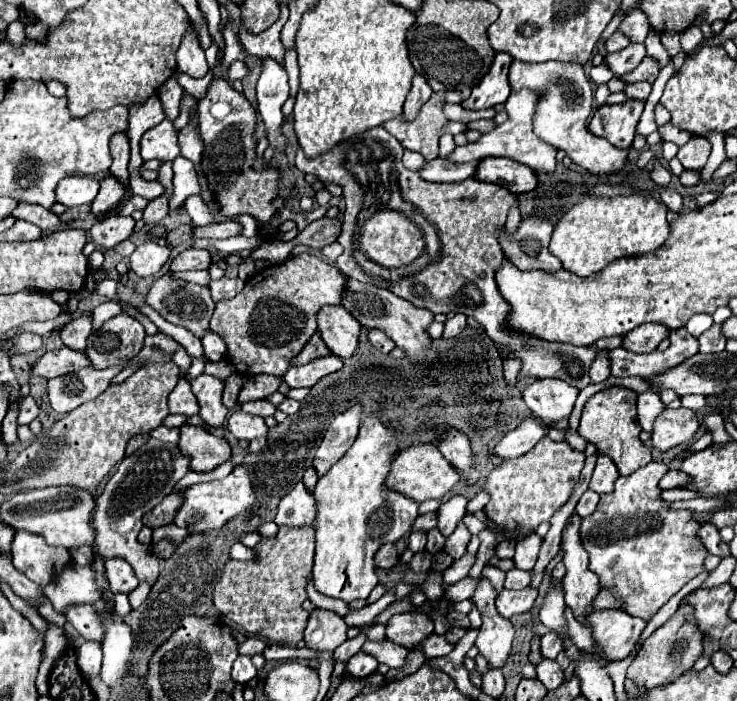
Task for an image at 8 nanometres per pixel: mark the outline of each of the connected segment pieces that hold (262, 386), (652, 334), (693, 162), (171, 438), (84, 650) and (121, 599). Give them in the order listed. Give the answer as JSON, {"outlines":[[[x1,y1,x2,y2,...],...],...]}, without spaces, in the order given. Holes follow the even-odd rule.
{"outlines":[[[258,374,248,375,244,379,242,391,238,393,238,405,246,401,266,399,272,391,277,391,283,379,272,375],[274,387,274,389,272,389]],[[656,323,640,325,623,337,622,344,632,353,652,353,666,335,668,335,668,329,664,325,656,325],[648,349,652,349,652,351,648,351]],[[694,135,684,147,680,147,676,157,688,171,700,171,706,165,708,155,710,155,710,143,704,137]],[[160,425,160,427,156,427,156,429,152,429,152,431,150,431,150,437,176,445,176,443,178,443,178,439,180,439,180,431,178,431,178,429,168,429,168,427]],[[86,641,78,649,78,667,84,677,92,677,100,673,100,663,102,663,102,653,100,653,100,643]],[[124,593,114,595,114,611,116,611,120,617,126,617,126,615,132,611,132,607,130,607,130,603,128,603,128,595,124,595]]]}

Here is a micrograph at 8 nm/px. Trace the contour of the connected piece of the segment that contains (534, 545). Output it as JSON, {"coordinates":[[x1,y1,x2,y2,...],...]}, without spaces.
{"coordinates":[[532,533,532,537,524,537,516,543,516,555,514,555,514,567,522,569,522,571,532,571,536,559,538,559,538,551,540,551,540,543,542,539]]}

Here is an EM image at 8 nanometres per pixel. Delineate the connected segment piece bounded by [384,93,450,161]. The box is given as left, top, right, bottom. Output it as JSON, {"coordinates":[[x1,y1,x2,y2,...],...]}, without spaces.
{"coordinates":[[432,93,432,97,426,101,426,105,422,105,416,119,408,121,400,115,392,121,386,121,384,129,388,133,392,133,402,143,404,149,422,153,426,161,436,159,438,157,438,139,442,137,444,127,450,121,442,111,444,103,446,103,444,93]]}

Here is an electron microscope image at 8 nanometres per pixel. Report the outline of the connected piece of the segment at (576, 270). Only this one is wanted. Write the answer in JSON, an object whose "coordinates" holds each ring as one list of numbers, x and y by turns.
{"coordinates":[[642,195,614,199,584,197,556,223,550,241,550,253,560,259,566,271,578,277,588,277,620,257,644,255,660,247,670,235,666,213,668,209,664,205]]}

